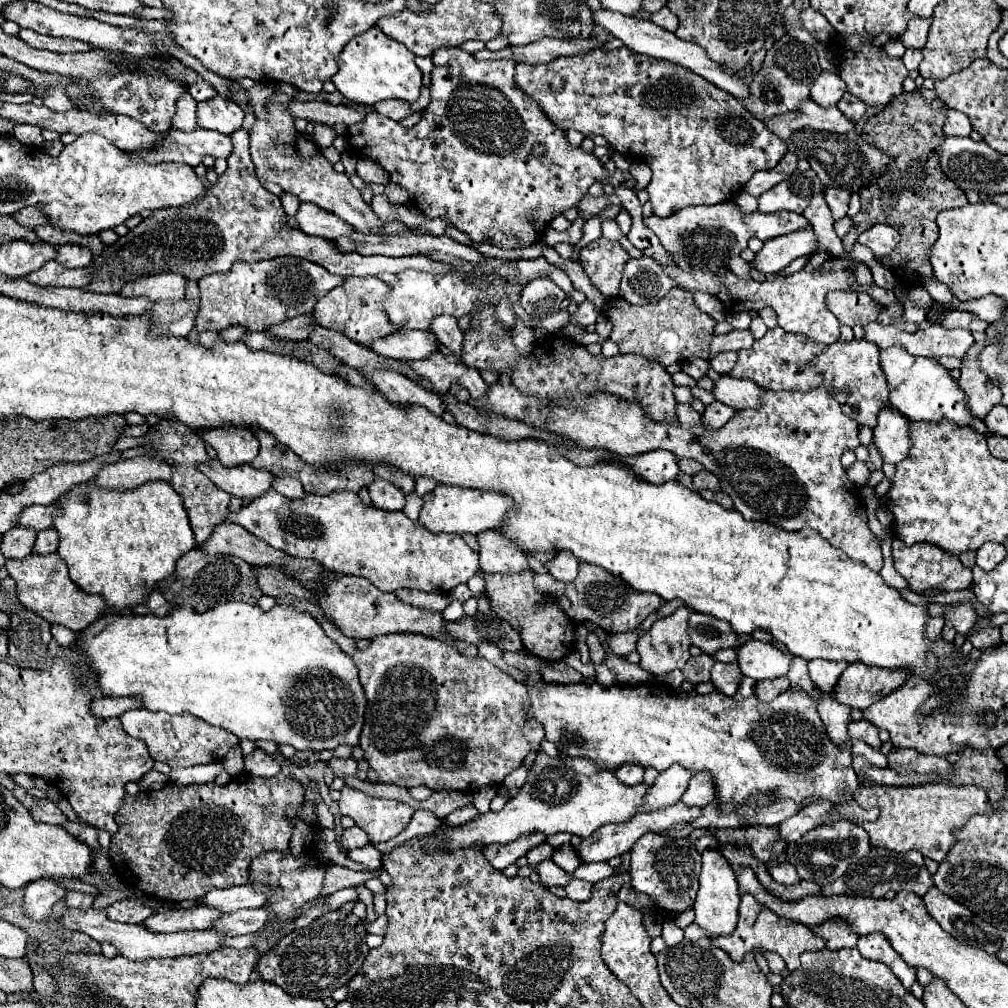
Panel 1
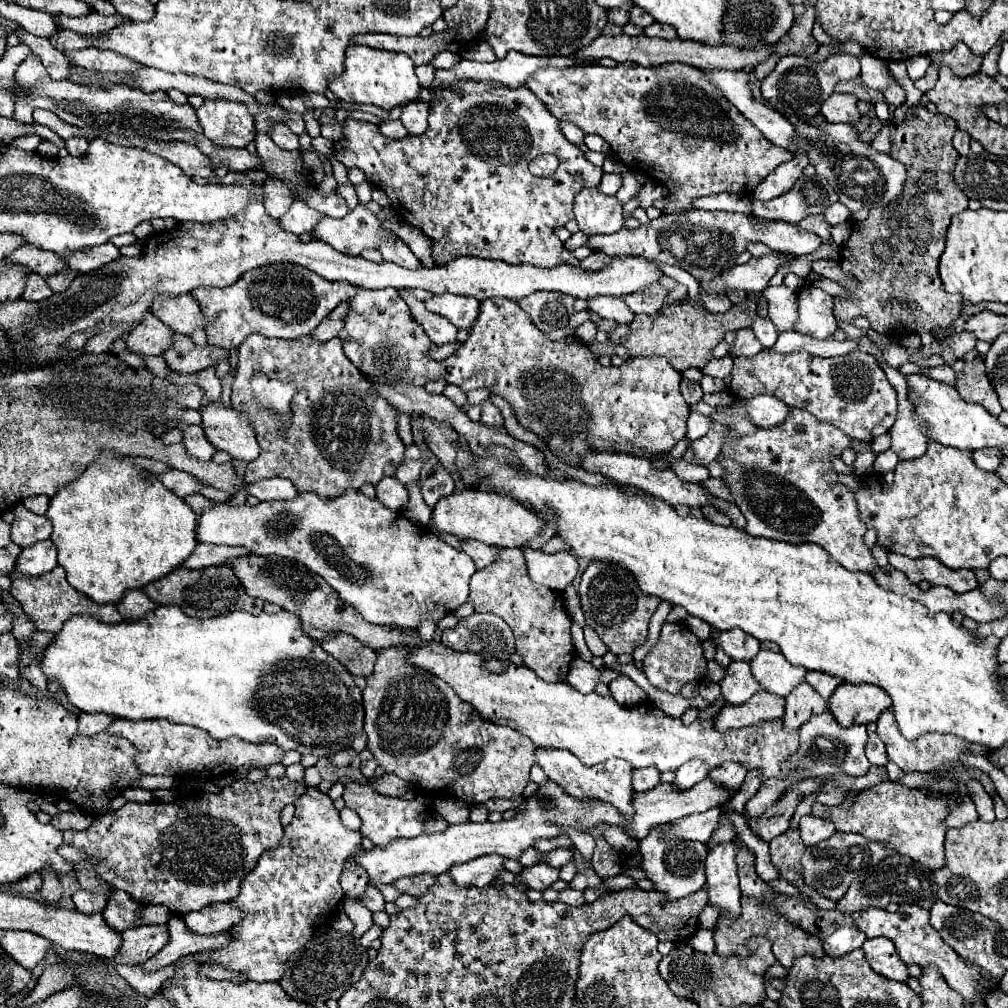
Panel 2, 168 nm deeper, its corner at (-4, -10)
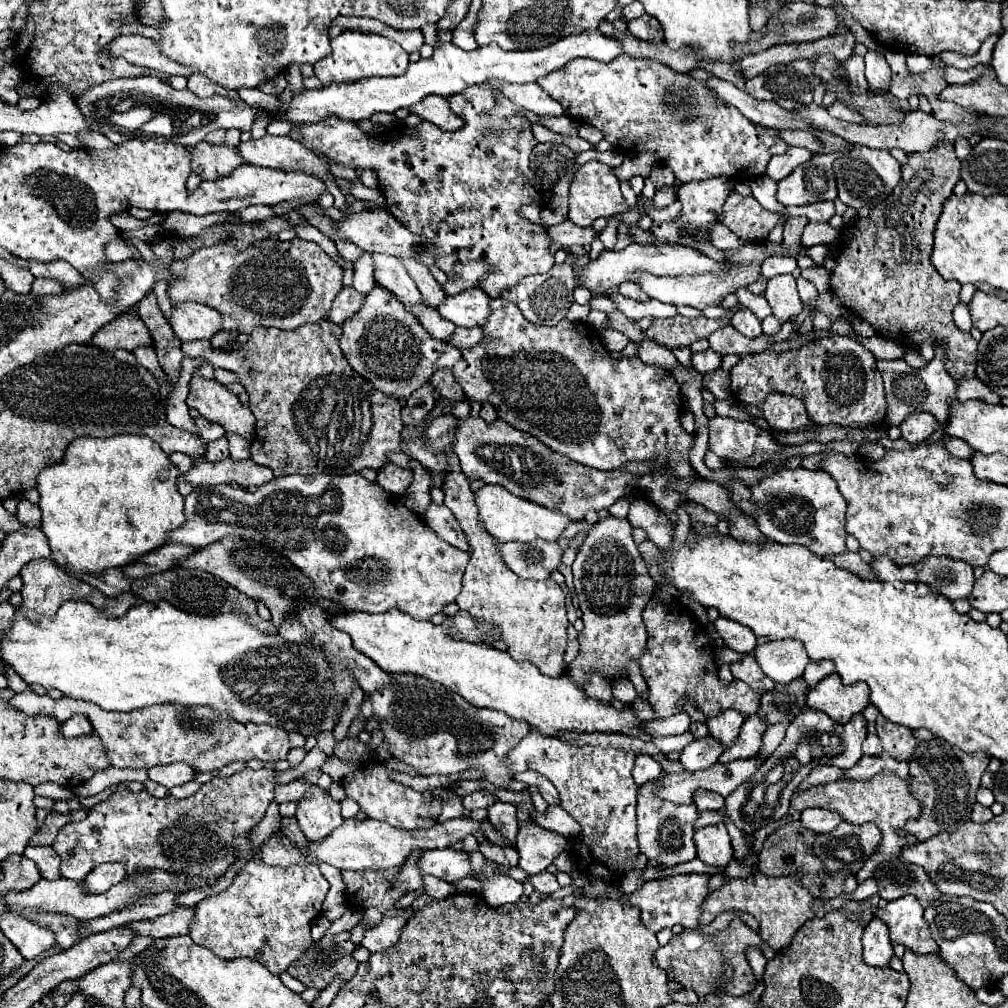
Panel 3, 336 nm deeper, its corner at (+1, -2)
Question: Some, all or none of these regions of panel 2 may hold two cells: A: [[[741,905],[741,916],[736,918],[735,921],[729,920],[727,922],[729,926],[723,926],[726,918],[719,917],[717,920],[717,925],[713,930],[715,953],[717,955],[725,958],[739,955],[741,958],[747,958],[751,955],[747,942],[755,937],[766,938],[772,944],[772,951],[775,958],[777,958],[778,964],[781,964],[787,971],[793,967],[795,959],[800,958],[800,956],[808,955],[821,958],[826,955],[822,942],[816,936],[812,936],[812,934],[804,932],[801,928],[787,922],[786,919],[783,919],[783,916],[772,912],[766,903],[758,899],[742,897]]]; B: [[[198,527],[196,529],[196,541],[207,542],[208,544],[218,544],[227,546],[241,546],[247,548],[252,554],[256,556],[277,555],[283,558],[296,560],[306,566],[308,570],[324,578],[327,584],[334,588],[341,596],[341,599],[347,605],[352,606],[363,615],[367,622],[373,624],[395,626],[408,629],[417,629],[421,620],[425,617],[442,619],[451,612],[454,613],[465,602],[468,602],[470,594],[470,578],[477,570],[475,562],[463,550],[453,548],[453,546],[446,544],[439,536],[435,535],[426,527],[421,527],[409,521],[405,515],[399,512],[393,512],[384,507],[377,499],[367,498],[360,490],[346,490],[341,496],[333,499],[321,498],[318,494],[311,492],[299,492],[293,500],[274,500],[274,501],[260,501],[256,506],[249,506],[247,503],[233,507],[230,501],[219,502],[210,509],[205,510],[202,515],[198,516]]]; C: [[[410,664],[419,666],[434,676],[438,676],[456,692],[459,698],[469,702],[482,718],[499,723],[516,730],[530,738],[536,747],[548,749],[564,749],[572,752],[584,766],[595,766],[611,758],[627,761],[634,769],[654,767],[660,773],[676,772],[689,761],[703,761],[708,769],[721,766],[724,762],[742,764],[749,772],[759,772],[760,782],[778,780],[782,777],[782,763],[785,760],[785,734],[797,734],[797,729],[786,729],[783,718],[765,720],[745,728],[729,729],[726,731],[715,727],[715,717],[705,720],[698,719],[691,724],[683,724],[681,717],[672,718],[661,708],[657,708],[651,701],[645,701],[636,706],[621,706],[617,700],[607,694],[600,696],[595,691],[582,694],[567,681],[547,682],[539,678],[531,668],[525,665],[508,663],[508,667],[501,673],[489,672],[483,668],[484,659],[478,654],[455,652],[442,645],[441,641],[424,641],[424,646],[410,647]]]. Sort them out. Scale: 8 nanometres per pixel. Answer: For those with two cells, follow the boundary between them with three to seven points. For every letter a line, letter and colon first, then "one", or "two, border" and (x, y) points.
A: one
B: one
C: one

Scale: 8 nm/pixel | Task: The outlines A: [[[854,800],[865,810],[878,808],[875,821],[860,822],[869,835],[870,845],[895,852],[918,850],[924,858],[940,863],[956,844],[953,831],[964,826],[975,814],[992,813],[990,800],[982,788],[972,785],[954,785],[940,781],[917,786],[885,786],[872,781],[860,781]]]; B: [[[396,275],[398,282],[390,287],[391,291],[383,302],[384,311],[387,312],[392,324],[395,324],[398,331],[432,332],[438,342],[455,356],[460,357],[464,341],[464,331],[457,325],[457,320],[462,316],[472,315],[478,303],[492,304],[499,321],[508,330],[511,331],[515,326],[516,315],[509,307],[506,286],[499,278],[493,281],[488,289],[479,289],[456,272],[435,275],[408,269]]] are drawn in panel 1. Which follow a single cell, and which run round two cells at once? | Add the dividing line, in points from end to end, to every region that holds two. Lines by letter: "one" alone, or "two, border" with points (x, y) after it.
A: one
B: two, border (458, 318), (455, 315), (446, 313), (438, 315), (429, 324), (431, 331)

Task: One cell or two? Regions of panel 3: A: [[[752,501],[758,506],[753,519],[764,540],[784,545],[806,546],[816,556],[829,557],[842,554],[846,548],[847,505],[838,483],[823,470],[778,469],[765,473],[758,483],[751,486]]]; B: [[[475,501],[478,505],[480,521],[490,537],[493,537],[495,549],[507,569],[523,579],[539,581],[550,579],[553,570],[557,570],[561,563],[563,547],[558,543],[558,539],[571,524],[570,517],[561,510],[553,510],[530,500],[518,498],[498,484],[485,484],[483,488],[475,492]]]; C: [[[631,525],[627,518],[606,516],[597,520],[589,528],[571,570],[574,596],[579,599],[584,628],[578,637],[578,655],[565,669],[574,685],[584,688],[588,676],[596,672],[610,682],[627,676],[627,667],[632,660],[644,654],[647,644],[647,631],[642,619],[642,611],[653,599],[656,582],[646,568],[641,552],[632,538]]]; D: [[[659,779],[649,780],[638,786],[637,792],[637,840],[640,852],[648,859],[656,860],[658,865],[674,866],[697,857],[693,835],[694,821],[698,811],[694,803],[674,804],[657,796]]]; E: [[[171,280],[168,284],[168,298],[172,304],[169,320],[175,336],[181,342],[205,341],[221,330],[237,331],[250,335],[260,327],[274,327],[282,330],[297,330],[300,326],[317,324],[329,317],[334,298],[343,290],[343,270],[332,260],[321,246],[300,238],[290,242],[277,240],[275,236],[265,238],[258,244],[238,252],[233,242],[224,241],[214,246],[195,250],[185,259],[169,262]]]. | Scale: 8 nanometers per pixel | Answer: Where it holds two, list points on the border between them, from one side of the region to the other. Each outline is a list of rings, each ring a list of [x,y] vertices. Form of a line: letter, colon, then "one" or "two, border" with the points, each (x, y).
A: one
B: two, border (494, 539), (500, 541), (532, 541), (541, 538), (547, 541), (557, 541)
C: one
D: one
E: two, border (172, 305), (180, 304), (184, 301), (195, 301), (209, 305), (220, 314), (223, 329)

